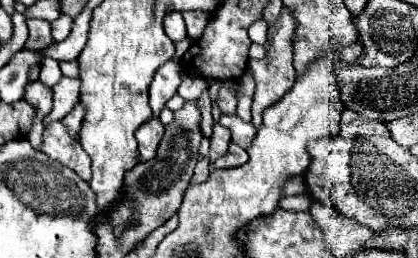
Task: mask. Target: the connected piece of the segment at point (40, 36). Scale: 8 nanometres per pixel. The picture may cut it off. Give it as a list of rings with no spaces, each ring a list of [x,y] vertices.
[[[29,19],[26,24],[28,27],[26,48],[42,48],[42,46],[50,46],[50,42],[54,42],[50,22],[42,19]]]

